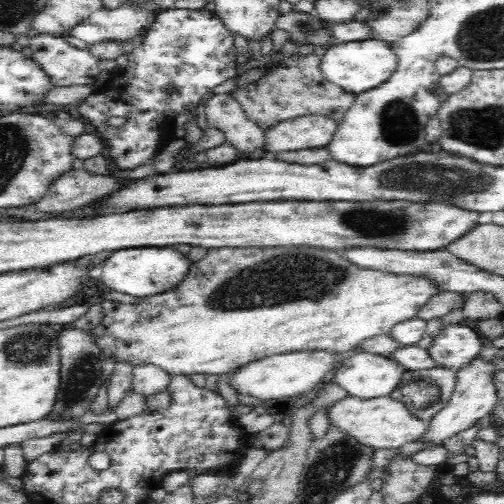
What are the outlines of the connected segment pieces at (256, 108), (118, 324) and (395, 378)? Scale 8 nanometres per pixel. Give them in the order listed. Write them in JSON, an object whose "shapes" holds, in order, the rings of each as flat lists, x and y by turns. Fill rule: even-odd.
{"shapes":[[[294,54,258,80,236,88,230,95,240,102,248,119,256,123,265,133,283,120,316,113,332,115,336,117,336,122,339,122,346,110,352,106,356,95,344,92,335,84,328,82,319,69,320,59,321,57,315,54,306,56]],[[242,246,242,248,208,248,206,256,198,262,191,263,189,272,174,287,166,292,156,293,152,296,136,298,136,306,126,306,126,303,102,302,106,318,104,322,92,329,91,332,97,336,98,345,102,347,106,358,112,358,114,362,124,359,132,365,142,363,157,364,164,367,170,375,181,374,218,374,226,377,236,374,240,368,268,358,289,352,303,351,304,349,328,349,328,351,346,352,356,349,358,344,370,340,373,336,388,335,396,324,411,320,421,312,424,304,442,292,442,285,434,281,430,275,412,275,412,273,394,273,382,271,382,269,365,269,347,260,343,254,335,250,317,248,316,246]],[[362,351,343,360,332,375,332,382,344,387,352,396,378,398,390,396,400,386,406,371,394,358]]]}

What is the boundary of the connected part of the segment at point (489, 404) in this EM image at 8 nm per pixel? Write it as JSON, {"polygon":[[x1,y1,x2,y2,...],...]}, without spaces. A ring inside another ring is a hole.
{"polygon":[[479,355,457,368,457,381,455,382,450,400,430,420,428,432,422,436,422,439,426,437,428,441,434,443,434,446,430,446,429,448,443,445,445,438,475,425,477,420,492,413,493,408,500,399,496,392,496,383,494,382,496,380,496,372,498,370,496,370,495,359,484,360]]}

